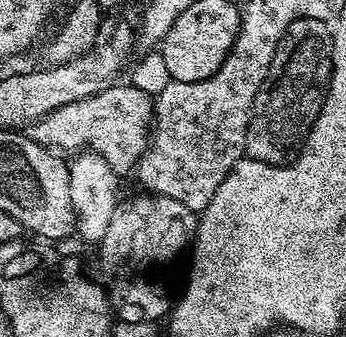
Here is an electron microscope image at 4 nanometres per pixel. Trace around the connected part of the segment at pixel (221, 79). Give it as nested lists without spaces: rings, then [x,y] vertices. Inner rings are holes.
[[[219,67],[210,77],[199,79],[198,81],[168,81],[168,84],[154,95],[154,118],[150,123],[150,138],[143,148],[142,154],[136,160],[134,174],[140,178],[140,183],[145,192],[154,195],[165,195],[174,197],[189,212],[203,212],[208,202],[212,199],[212,194],[218,189],[218,185],[223,181],[225,175],[232,170],[233,163],[236,162],[237,152],[232,151],[207,151],[212,139],[236,139],[243,140],[244,131],[248,127],[248,117],[252,109],[252,102],[256,96],[257,84],[247,83],[241,87],[236,86],[234,77],[228,75],[228,71],[223,71]],[[196,139],[200,147],[187,147],[186,144]]]

